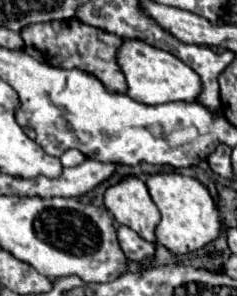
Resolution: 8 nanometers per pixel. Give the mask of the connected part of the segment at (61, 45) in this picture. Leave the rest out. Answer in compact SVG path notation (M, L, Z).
M77 18L31 24L31 26L25 26L19 34L21 34L25 46L31 46L45 56L47 64L59 66L59 68L79 68L87 74L93 74L109 92L117 92L117 94L127 92L125 76L117 64L117 52L123 44L123 38L109 34L101 28L83 24Z

